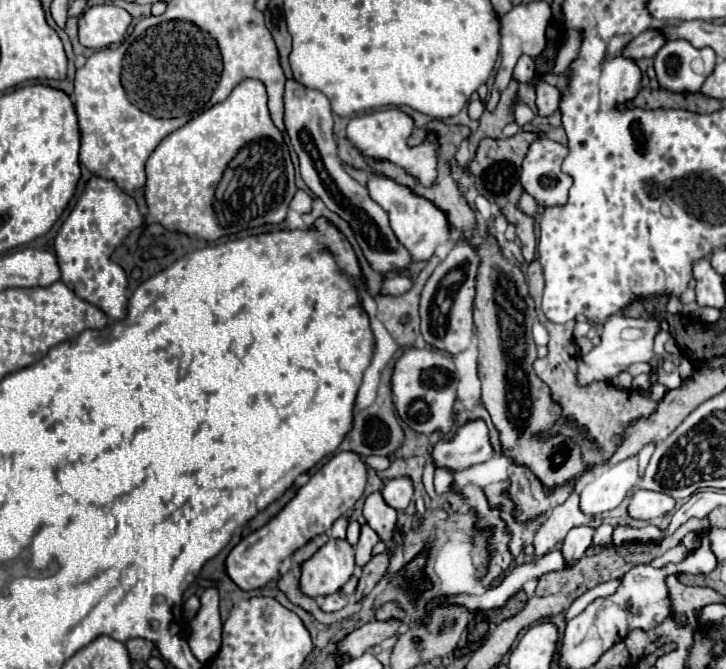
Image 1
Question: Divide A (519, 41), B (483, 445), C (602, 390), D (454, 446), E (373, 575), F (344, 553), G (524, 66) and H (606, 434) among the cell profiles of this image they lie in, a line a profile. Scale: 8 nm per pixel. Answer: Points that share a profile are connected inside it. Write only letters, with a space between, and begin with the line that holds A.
A
B D
C H
E
F
G

